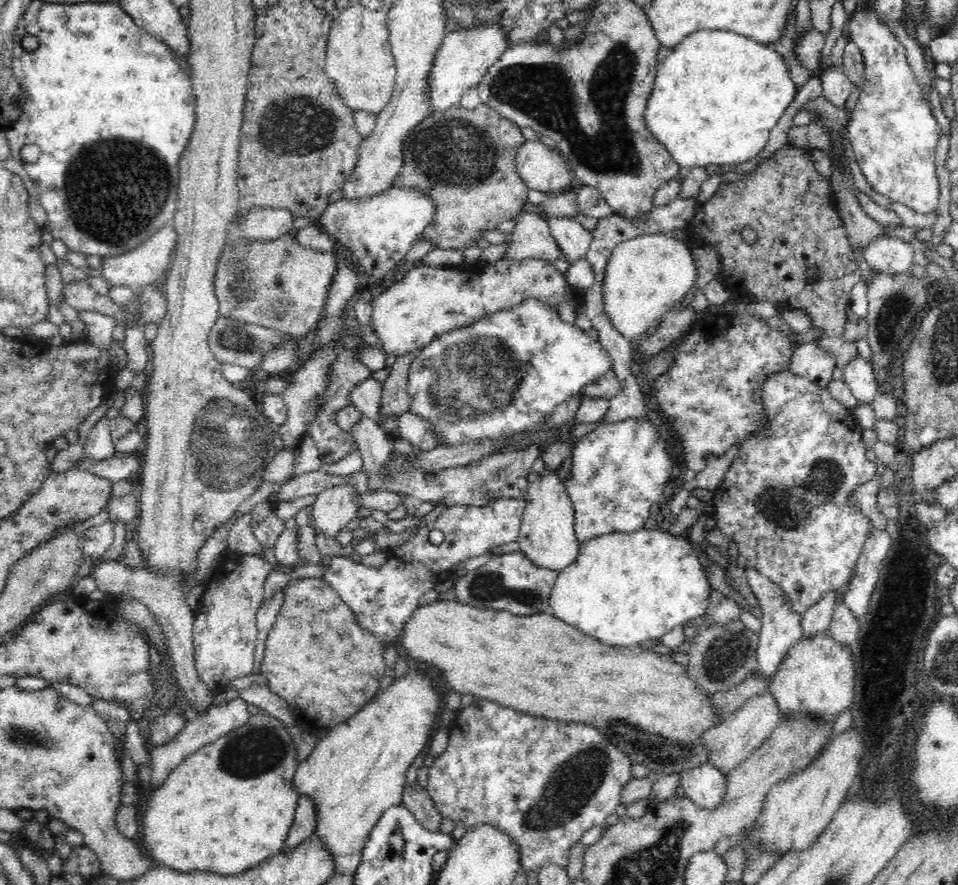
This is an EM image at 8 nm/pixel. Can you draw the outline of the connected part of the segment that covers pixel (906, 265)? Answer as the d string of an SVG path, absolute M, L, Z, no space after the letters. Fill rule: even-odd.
M894 237L878 238L864 250L868 265L880 273L901 276L915 264L915 253L912 246Z

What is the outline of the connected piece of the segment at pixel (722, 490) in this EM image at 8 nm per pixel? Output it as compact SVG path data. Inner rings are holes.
M789 370L778 371L763 380L761 401L763 412L767 416L767 427L756 431L741 442L738 458L732 462L728 471L725 472L724 479L715 490L712 516L715 517L719 532L737 544L739 552L737 562L740 568L745 570L746 567L754 567L762 576L774 581L774 584L783 592L783 596L787 596L791 609L803 614L818 600L822 600L822 596L826 596L832 590L838 590L846 582L848 583L853 575L853 570L856 568L857 560L860 558L864 542L866 542L873 524L865 514L857 509L857 506L849 504L849 496L857 486L874 478L876 466L866 459L867 446L863 443L862 430L854 418L853 411L833 398L827 388L824 389L810 379L791 373Z

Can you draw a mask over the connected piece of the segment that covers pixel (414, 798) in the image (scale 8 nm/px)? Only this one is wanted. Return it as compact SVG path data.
M406 782L402 806L412 811L422 826L438 834L443 818L424 787Z

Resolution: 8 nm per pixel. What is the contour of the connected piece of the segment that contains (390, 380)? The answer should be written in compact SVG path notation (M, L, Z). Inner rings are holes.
M414 353L400 355L391 366L388 378L383 382L379 416L401 415L409 412L411 396L406 392L409 368L414 362Z

